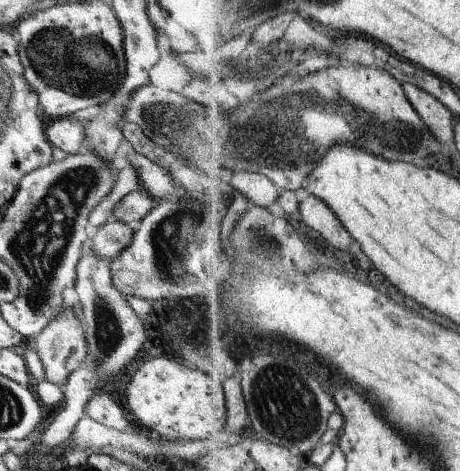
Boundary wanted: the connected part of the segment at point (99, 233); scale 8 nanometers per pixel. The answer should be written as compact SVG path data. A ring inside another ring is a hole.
M107 219L98 227L95 235L87 241L86 245L101 260L111 260L129 244L132 231L123 221Z

